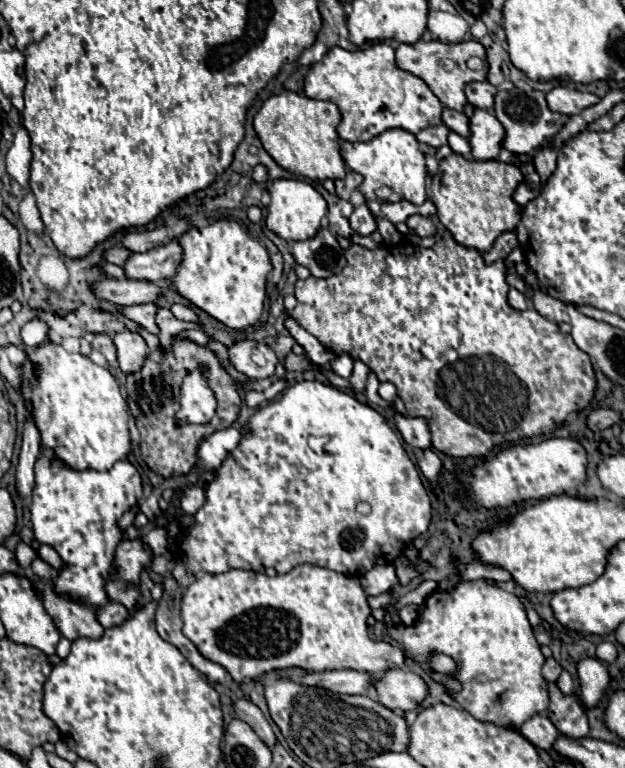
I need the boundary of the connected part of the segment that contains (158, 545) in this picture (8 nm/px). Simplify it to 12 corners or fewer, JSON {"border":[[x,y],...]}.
{"border":[[156,526],[144,542],[156,556],[168,552],[168,528]]}

